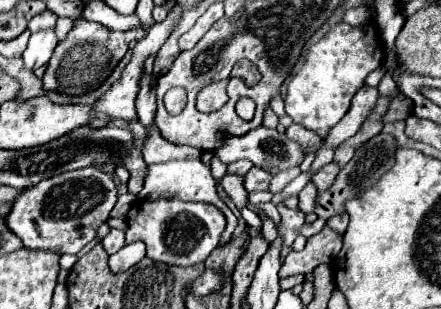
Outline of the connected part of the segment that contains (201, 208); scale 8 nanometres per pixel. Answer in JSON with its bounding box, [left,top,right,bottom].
[126,199,226,265]

